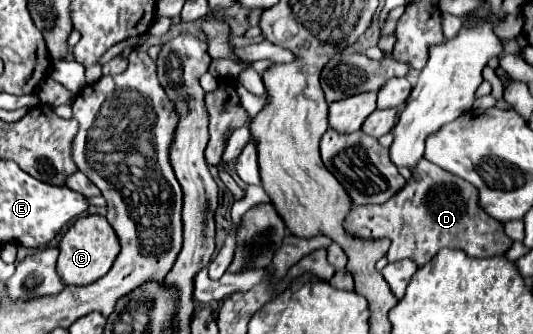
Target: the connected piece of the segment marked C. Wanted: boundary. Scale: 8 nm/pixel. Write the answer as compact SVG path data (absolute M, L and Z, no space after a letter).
M85 215L79 217L63 235L59 243L59 257L55 269L63 285L77 285L77 287L91 285L103 275L107 275L117 253L119 253L119 241L117 235L113 233L113 227L107 223L107 219L99 215Z

